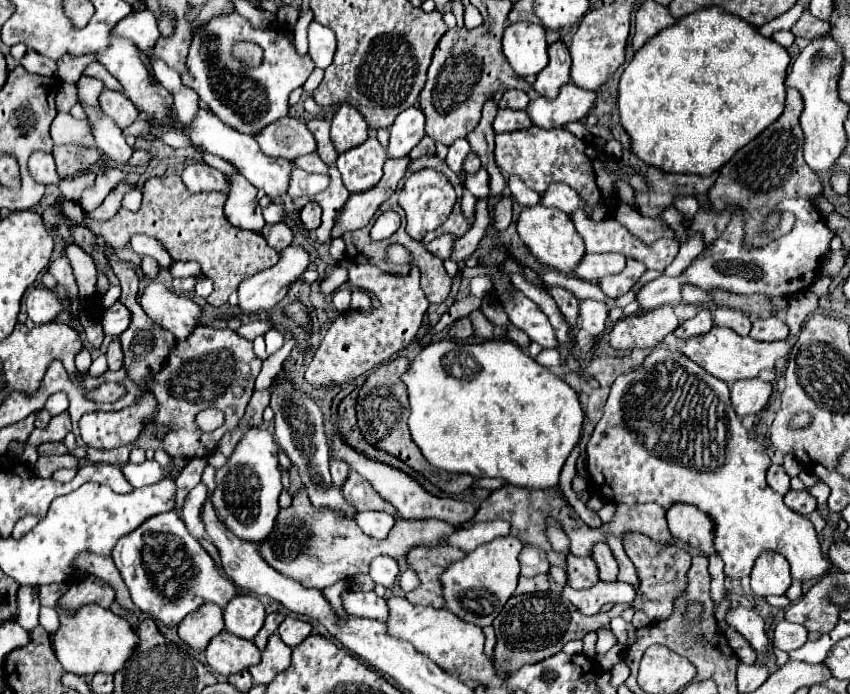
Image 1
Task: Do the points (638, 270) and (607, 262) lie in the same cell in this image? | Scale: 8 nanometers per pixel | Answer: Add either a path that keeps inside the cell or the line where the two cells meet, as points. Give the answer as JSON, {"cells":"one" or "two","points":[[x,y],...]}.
{"cells":"two","points":[[597,283],[598,281],[600,281],[600,279],[606,278],[608,275],[617,275],[618,273],[621,273],[626,268],[627,258]]}

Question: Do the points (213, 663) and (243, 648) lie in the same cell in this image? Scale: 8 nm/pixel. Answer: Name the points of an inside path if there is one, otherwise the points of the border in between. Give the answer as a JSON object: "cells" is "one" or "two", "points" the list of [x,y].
{"cells":"one","points":[[224,653]]}

